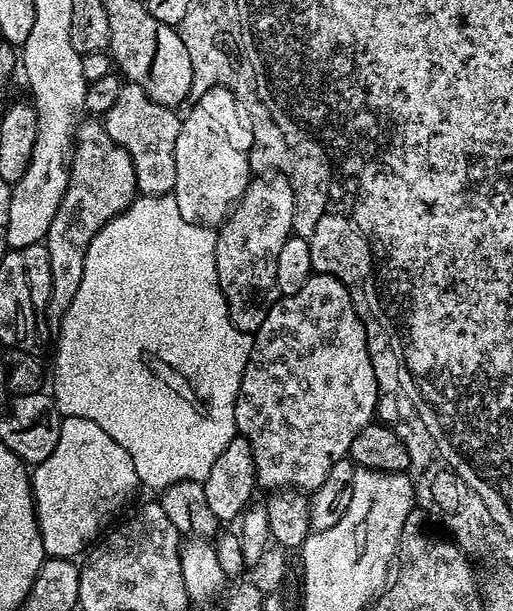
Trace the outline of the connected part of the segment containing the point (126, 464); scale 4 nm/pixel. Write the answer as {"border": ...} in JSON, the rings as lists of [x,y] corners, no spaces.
{"border":[[[64,417],[59,441],[47,460],[38,463],[31,474],[33,502],[36,508],[38,535],[43,540],[48,557],[76,559],[100,537],[112,523],[111,518],[140,487],[135,464],[125,448],[120,447],[99,424],[82,417]]]}

